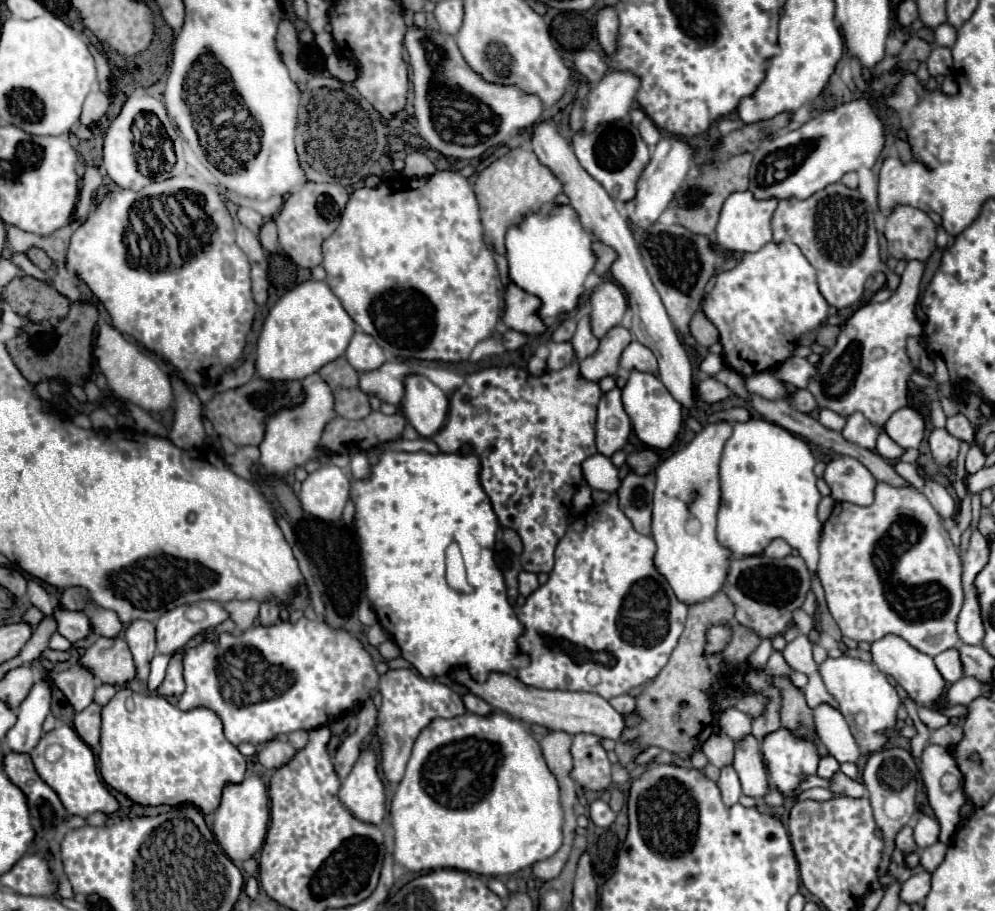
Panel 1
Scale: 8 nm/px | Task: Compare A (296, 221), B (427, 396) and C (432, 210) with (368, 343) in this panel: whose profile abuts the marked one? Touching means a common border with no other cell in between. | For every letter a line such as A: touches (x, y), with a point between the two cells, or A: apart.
A: apart
B: apart
C: touches (373, 339)

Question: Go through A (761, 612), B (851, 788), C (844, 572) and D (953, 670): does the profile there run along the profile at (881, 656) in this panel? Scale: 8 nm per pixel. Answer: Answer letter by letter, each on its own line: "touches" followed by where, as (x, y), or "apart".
A: apart
B: apart
C: touches (903, 640)
D: touches (939, 671)

